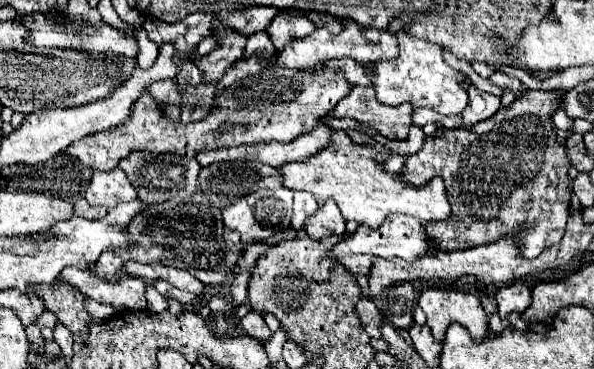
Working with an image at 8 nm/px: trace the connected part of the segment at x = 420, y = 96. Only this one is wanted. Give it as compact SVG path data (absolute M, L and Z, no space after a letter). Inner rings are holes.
M399 33L399 57L391 61L377 61L371 65L373 69L373 83L377 91L377 99L383 105L401 105L409 103L413 109L417 107L431 107L441 115L461 115L467 107L467 87L469 77L449 67L443 61L443 47L413 37L409 33Z

